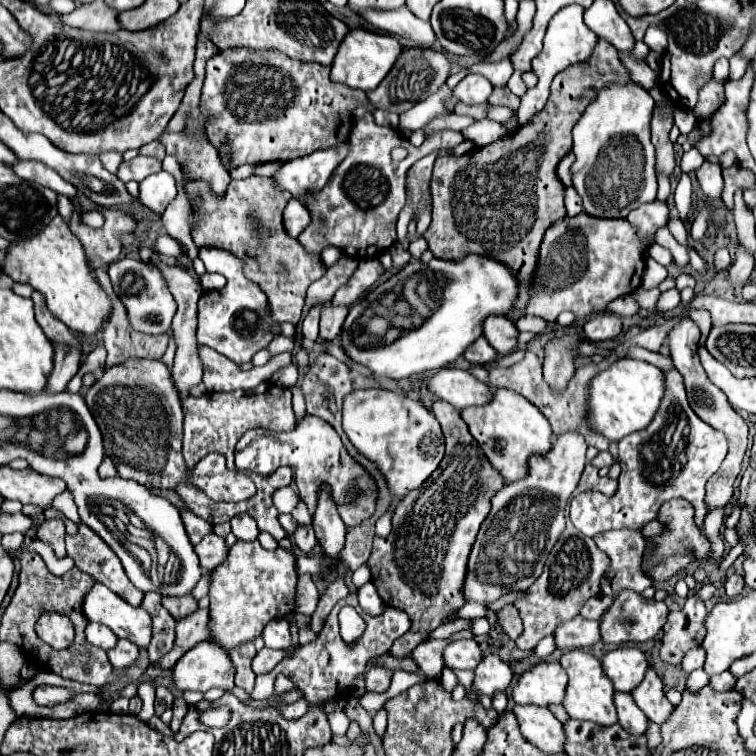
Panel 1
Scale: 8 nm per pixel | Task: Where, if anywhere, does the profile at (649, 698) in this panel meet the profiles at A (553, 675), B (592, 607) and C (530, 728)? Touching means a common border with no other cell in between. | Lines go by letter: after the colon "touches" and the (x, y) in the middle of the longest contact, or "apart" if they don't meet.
A: apart
B: apart
C: apart

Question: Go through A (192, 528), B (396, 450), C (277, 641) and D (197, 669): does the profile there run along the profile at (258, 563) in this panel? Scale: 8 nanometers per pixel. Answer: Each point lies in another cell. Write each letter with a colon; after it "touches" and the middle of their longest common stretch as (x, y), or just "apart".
A: apart
B: apart
C: touches (269, 622)
D: touches (218, 645)

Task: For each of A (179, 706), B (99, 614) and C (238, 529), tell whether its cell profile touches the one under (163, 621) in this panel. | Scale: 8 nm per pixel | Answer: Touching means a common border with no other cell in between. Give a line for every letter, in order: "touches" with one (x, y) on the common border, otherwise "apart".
A: apart
B: touches (151, 624)
C: apart

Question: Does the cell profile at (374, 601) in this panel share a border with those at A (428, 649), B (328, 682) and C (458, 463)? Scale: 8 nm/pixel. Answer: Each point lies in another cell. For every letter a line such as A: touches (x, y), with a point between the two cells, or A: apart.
A: apart
B: touches (365, 611)
C: touches (378, 593)

